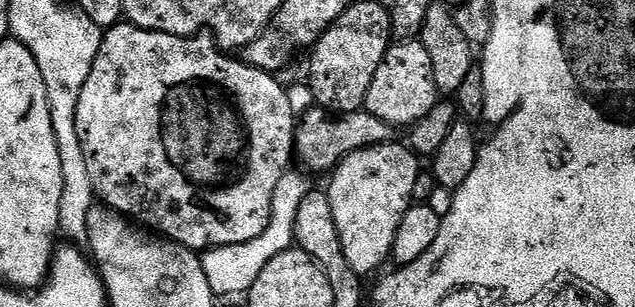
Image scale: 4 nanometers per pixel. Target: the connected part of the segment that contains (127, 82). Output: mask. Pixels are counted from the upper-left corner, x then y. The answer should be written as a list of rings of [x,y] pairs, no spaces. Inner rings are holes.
[[[121,23],[105,32],[102,47],[98,47],[98,59],[94,59],[94,67],[90,67],[90,76],[86,78],[86,87],[82,87],[82,95],[78,95],[78,143],[82,143],[82,155],[86,155],[86,168],[97,198],[124,217],[139,223],[145,230],[195,251],[207,251],[258,239],[258,235],[266,231],[270,221],[274,191],[278,191],[278,179],[289,172],[288,163],[292,163],[294,159],[298,117],[292,108],[290,93],[276,82],[277,78],[273,74],[255,69],[242,59],[236,58],[235,61],[232,57],[235,56],[221,51],[208,35],[179,37],[139,29],[131,23]]]

